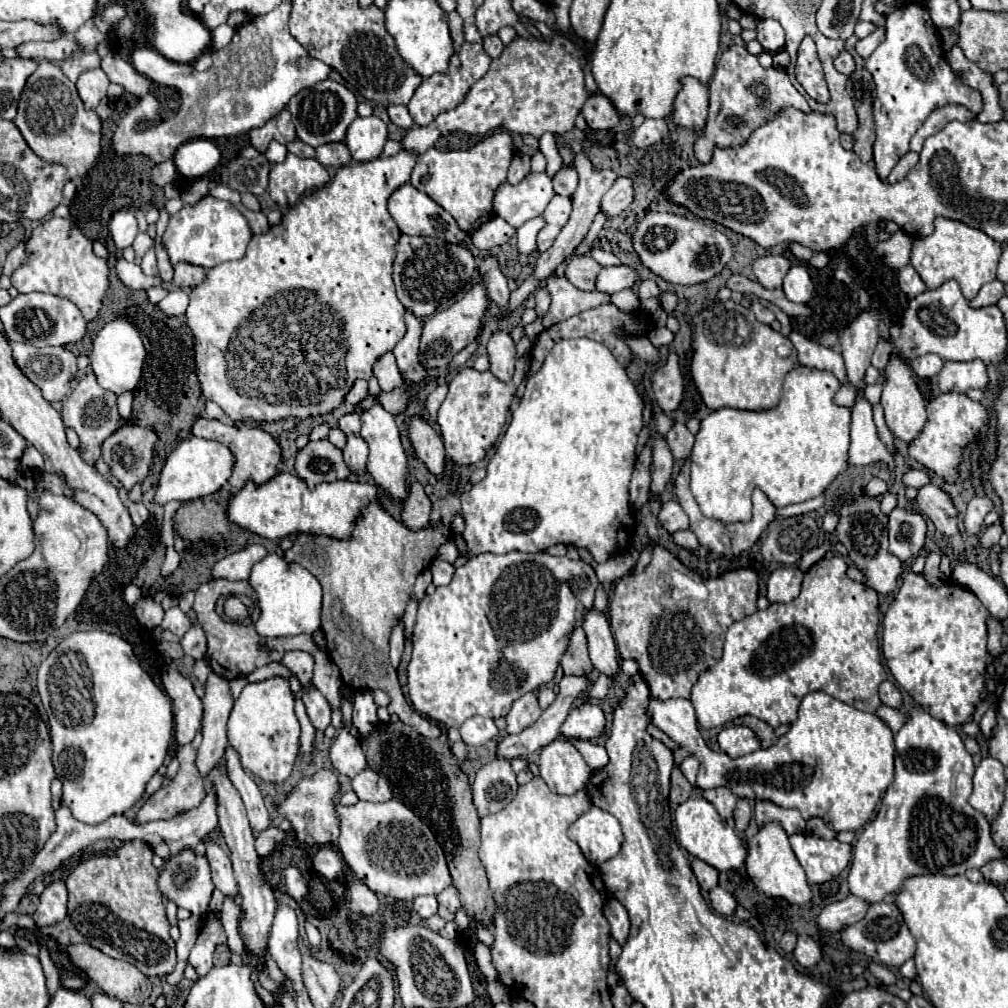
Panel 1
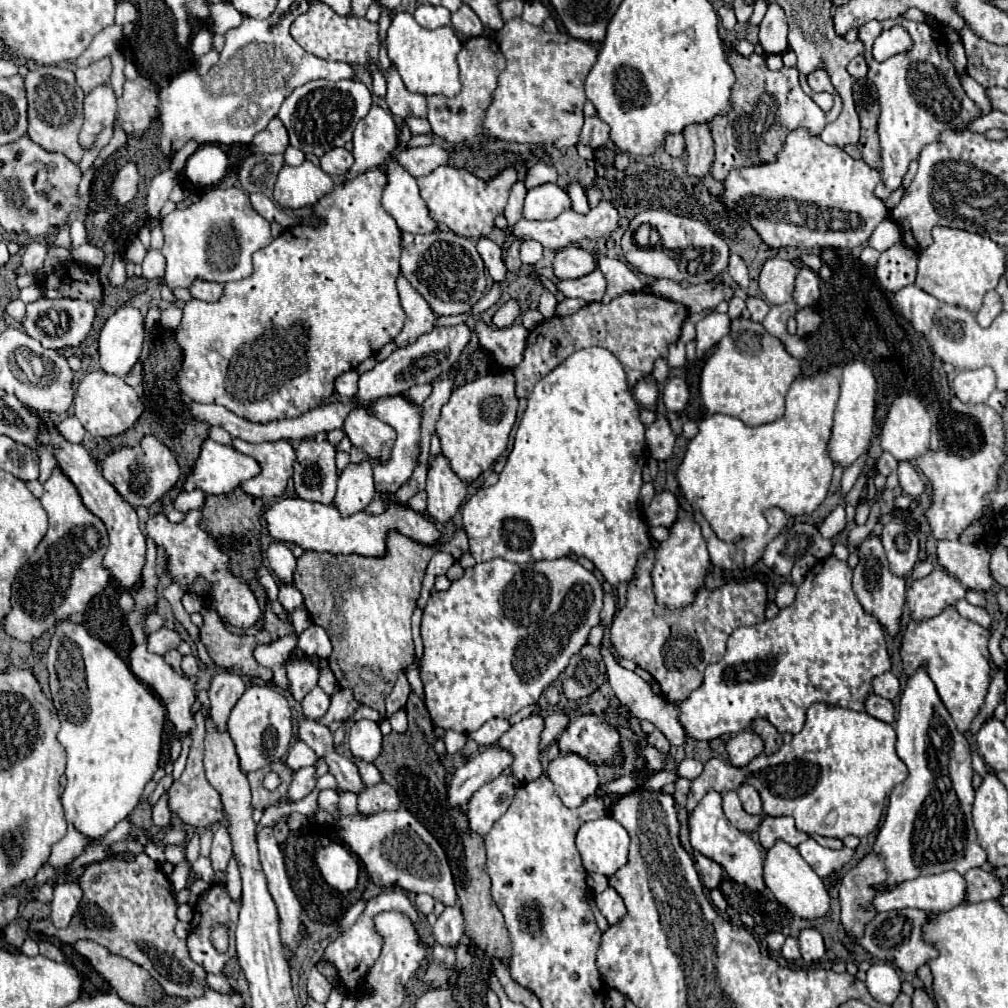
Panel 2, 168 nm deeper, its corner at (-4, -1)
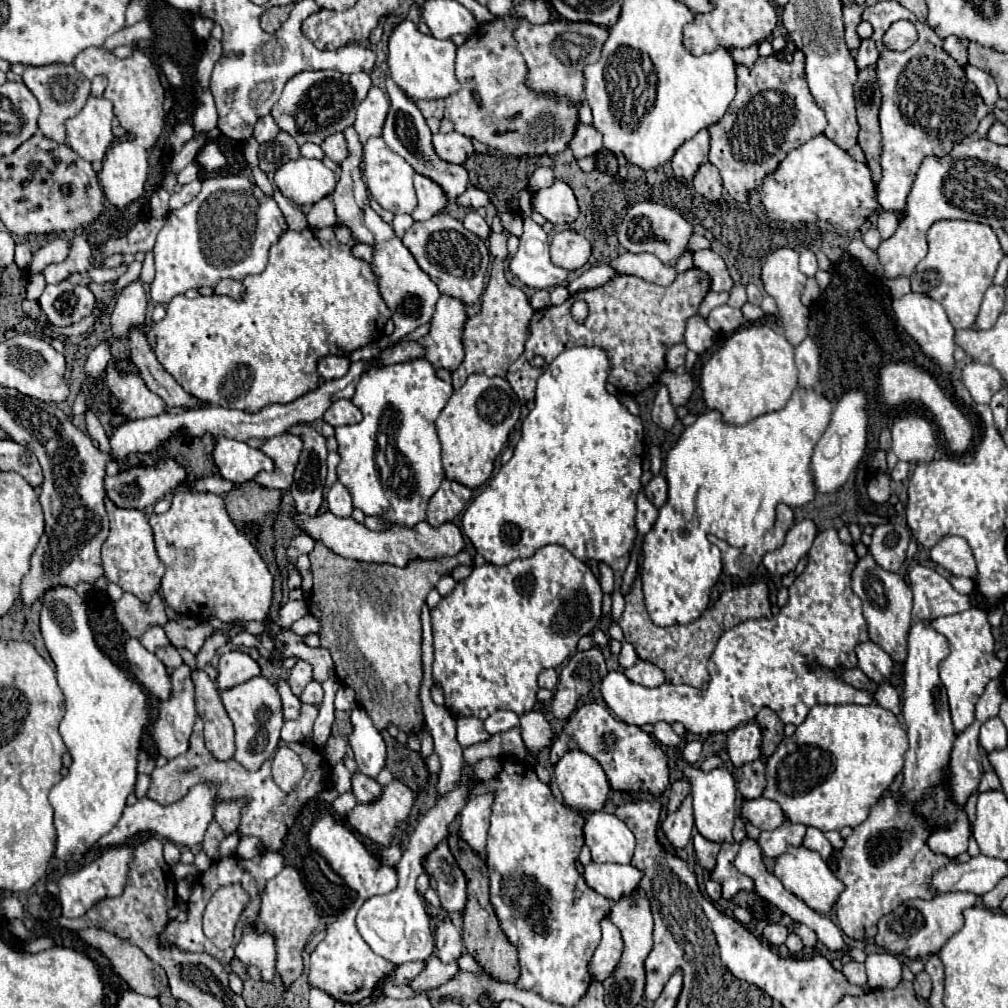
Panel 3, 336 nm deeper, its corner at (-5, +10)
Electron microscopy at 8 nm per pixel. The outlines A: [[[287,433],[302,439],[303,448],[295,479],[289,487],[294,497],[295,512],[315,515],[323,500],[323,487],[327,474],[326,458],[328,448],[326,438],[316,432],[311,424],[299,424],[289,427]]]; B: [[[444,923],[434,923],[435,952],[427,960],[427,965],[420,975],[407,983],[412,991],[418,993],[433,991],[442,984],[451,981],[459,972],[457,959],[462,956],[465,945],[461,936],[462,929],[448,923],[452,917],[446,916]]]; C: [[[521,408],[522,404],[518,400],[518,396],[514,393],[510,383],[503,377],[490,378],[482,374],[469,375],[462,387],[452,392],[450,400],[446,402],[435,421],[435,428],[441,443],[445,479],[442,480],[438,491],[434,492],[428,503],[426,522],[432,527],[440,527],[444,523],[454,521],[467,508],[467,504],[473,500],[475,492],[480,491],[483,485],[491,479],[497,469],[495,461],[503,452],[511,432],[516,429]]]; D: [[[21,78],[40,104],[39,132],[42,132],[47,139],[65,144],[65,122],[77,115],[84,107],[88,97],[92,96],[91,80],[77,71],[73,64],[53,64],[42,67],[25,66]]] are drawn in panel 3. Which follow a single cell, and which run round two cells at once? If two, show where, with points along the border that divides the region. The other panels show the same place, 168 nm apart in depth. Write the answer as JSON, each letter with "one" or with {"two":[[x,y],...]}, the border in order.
{"A":"one","B":{"two":[[433,955],[435,954],[443,962],[456,962]]},"C":{"two":[[445,478],[456,480],[468,486],[474,492]]},"D":"one"}

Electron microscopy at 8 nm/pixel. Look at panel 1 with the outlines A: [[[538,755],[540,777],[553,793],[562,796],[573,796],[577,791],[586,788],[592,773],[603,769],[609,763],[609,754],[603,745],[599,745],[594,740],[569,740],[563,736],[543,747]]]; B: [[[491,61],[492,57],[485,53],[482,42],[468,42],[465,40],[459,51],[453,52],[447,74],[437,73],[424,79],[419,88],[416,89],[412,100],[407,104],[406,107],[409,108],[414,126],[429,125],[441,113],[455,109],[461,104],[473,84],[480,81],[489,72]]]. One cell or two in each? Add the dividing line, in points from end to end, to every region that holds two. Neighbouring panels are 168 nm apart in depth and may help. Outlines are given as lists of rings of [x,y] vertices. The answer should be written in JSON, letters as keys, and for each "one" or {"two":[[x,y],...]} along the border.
{"A":{"two":[[572,740],[571,743],[593,772]]},"B":"one"}

